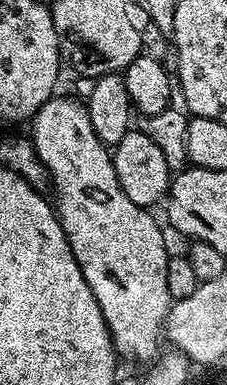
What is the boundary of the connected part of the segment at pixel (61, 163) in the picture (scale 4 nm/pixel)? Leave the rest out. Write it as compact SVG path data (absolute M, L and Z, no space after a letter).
M55 95L51 97L48 103L44 103L44 107L40 107L32 118L32 124L29 126L30 132L28 137L34 144L36 155L50 173L50 184L52 192L54 191L53 200L56 202L56 212L58 221L62 225L64 235L68 239L68 247L72 247L72 255L76 255L76 263L80 263L80 271L84 275L84 279L88 283L88 287L92 287L92 295L96 295L96 303L100 303L100 311L104 315L104 323L110 332L110 338L114 344L114 352L119 358L127 357L130 361L148 361L153 362L159 356L160 349L158 344L164 341L164 328L166 325L166 316L172 304L172 298L168 291L168 263L171 254L166 253L166 237L162 234L160 226L154 222L154 217L149 208L132 203L132 199L128 199L128 195L124 195L124 191L120 187L120 183L116 179L116 171L114 170L114 159L111 150L96 135L96 131L92 131L92 119L88 119L86 114L86 106L81 100L73 101L70 97L61 97Z

